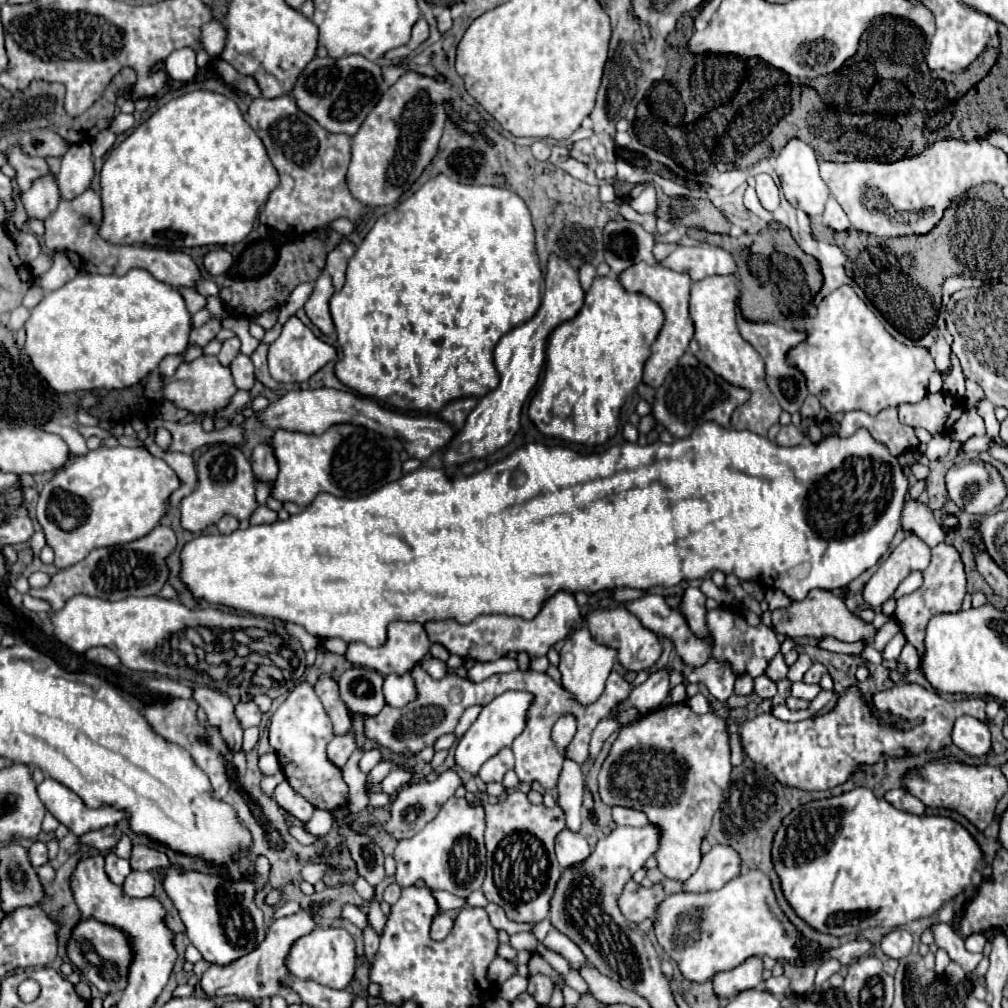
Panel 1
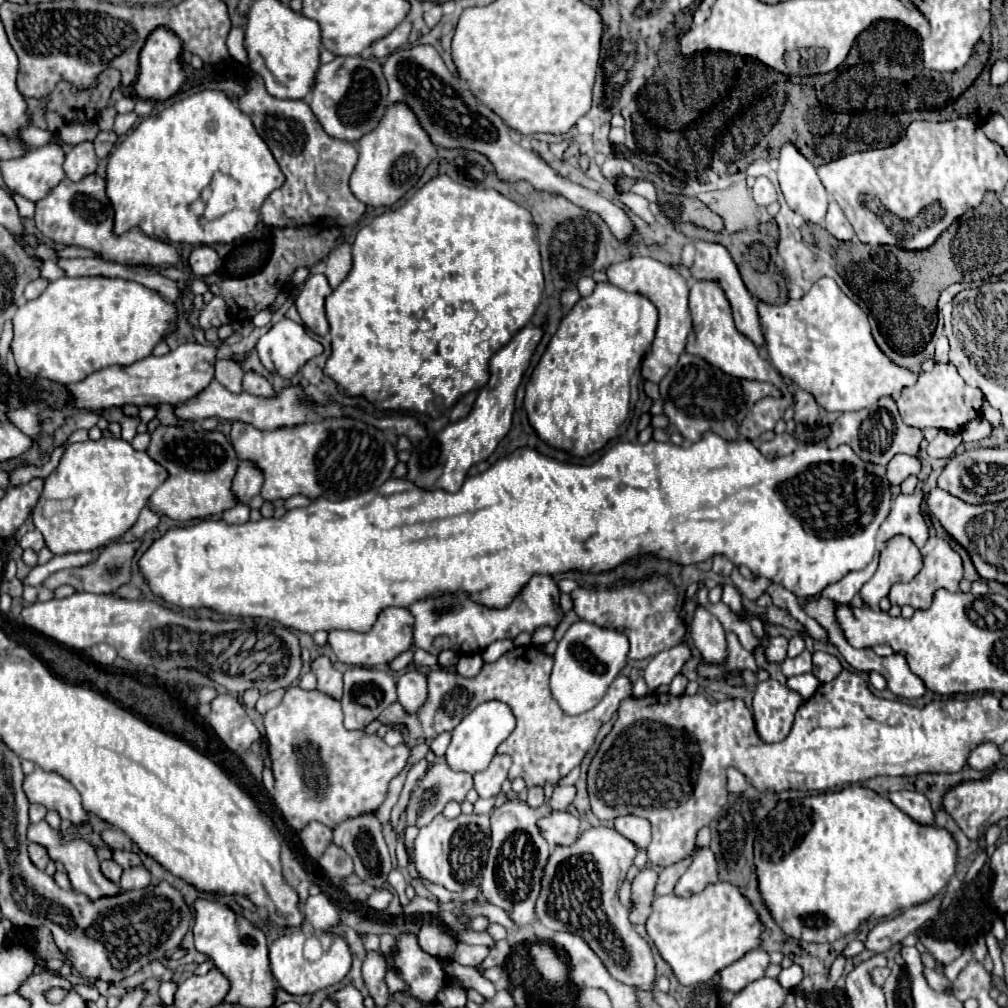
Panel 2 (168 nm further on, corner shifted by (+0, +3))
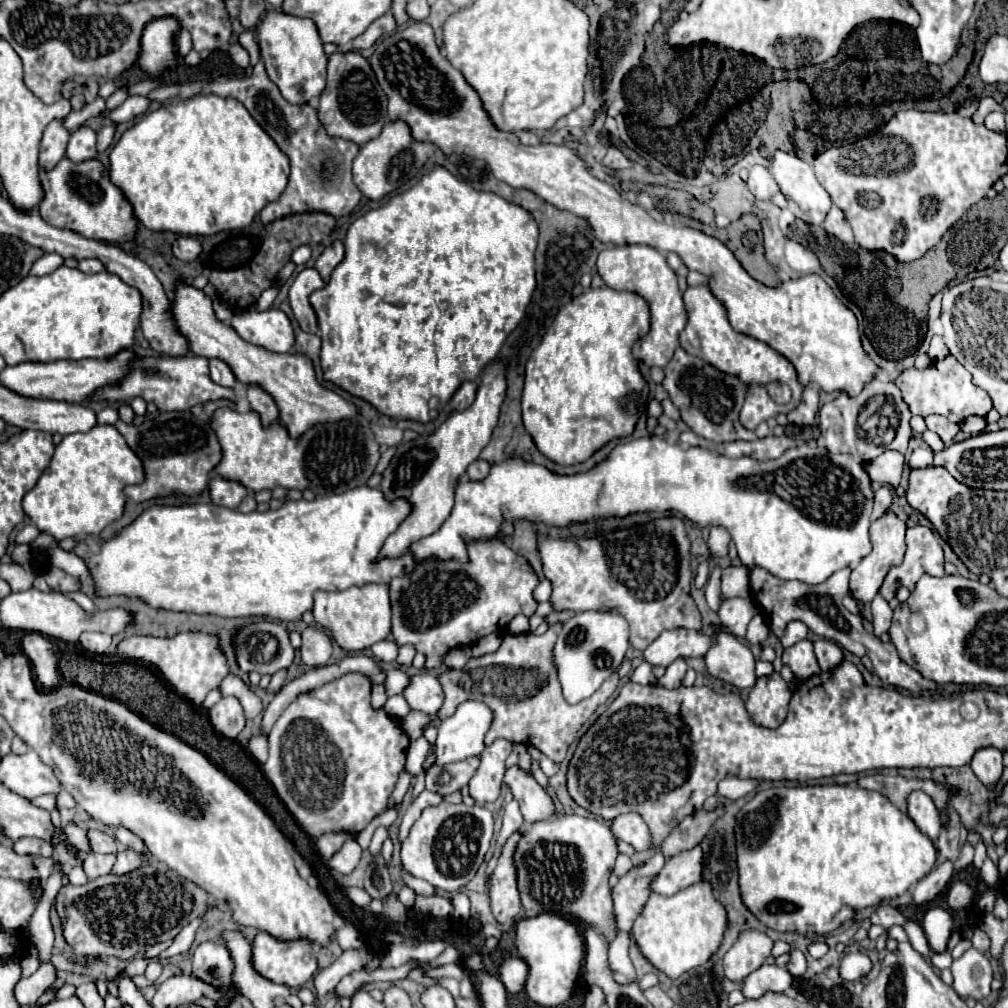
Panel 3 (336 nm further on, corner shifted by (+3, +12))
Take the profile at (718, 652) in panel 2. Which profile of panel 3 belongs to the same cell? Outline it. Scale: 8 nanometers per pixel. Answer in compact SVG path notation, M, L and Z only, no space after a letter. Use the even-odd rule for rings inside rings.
M723 631L715 637L717 645L713 645L713 649L705 655L709 673L735 687L753 687L757 683L757 675L755 657L749 647Z

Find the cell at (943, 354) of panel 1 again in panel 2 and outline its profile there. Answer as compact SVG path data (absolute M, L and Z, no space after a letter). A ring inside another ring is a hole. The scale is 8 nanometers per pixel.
M936 360L934 370L920 374L916 386L910 386L908 390L904 390L904 394L900 394L896 404L898 404L902 420L908 426L916 426L916 428L932 426L932 428L942 428L948 432L958 432L968 420L980 414L982 392L976 388L970 390L968 384L962 380L962 376L956 372L954 364Z

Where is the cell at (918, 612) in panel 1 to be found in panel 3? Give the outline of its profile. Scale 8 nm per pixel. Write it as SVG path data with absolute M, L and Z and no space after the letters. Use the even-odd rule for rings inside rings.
M911 527L907 529L907 553L901 565L891 567L879 593L891 601L901 585L905 585L909 591L915 589L915 583L921 575L931 577L943 577L943 549L937 543L937 537L929 527Z

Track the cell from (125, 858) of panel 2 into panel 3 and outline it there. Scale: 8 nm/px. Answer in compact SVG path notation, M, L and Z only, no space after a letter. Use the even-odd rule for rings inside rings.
M89 829L87 831L87 841L91 845L91 851L95 853L117 853L117 845L115 839L103 831L97 829Z

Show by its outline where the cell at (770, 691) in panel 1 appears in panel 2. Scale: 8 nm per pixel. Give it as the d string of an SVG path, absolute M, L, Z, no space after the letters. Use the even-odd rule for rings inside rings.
M768 678L758 682L752 712L756 718L756 730L764 742L780 742L788 736L796 710L804 704L802 696L776 680Z

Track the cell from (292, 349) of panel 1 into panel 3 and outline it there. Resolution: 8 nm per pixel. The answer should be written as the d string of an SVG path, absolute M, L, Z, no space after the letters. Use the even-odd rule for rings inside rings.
M255 307L241 309L233 315L231 327L245 341L275 353L287 353L295 343L289 317L275 307L267 311L257 311Z

